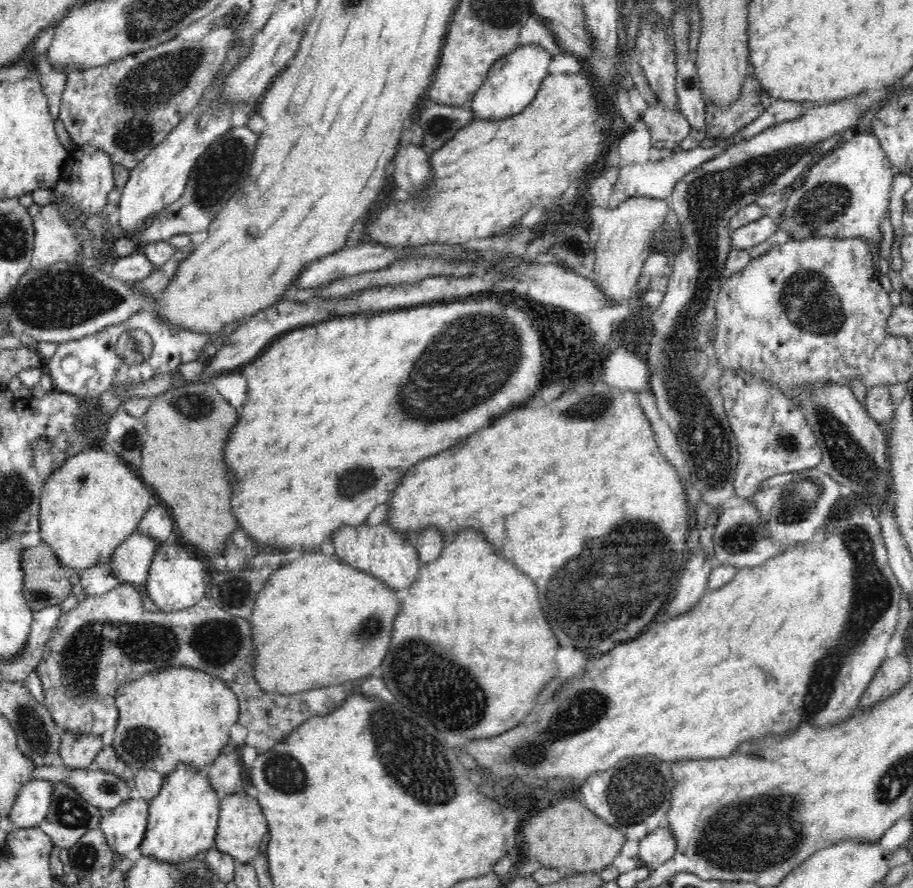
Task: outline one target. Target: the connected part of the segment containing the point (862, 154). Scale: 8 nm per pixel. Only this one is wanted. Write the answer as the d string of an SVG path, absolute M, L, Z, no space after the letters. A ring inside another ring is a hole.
M859 131L846 137L832 152L818 156L808 167L806 179L790 189L785 199L782 230L794 239L866 239L876 255L881 240L879 225L889 212L895 177L892 167L876 133Z

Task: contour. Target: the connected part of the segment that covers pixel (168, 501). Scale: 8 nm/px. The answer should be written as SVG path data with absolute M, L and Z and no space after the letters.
M202 380L172 386L165 393L156 395L143 419L148 432L142 444L142 464L137 473L151 488L158 502L168 506L173 514L173 520L178 523L182 538L196 545L210 558L223 557L232 540L232 534L240 529L233 510L236 474L226 464L226 456L224 456L228 438L232 434L232 428L238 424L240 414L236 412L236 408L230 406L228 399L224 398L210 383Z

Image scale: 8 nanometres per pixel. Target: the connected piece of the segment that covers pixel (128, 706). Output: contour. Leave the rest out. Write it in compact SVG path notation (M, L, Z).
M189 666L156 669L122 683L115 694L120 720L114 747L135 771L153 768L170 774L179 763L208 768L229 740L229 730L239 717L238 695L218 675Z

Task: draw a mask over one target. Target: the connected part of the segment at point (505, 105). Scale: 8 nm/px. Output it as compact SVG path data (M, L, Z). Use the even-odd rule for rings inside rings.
M540 44L518 45L516 50L507 54L490 68L486 82L482 84L468 104L475 119L483 121L502 121L520 114L534 100L539 87L548 74L550 53Z

